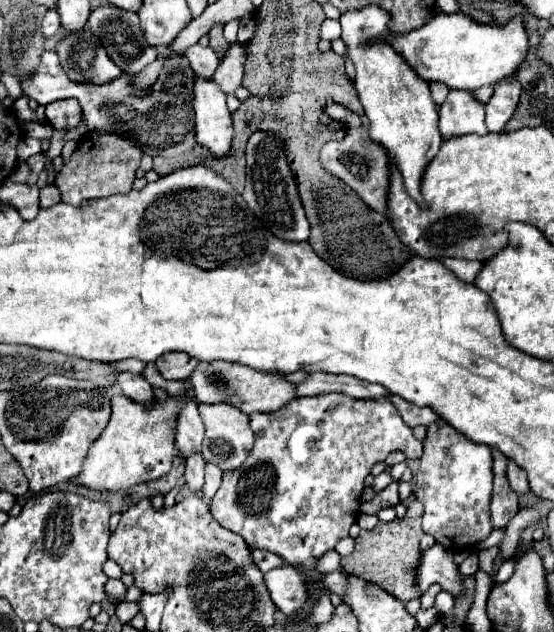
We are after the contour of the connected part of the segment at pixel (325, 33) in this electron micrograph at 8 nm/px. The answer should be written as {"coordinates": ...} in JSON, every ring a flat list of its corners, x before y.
{"coordinates":[[325,19,321,24,320,35,324,40,336,40,340,36,340,22,338,20]]}

